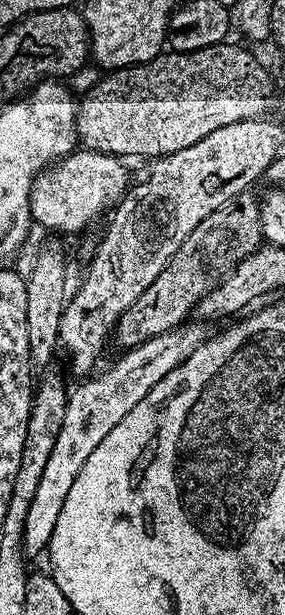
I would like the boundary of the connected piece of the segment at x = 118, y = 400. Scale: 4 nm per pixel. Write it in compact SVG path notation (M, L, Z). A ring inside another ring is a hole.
M186 321L174 330L159 334L142 345L125 350L124 354L110 369L83 380L82 385L69 392L66 414L62 421L62 429L54 441L53 452L46 461L45 472L38 481L37 492L30 503L30 510L23 525L24 551L32 557L43 554L53 537L54 527L58 523L62 506L70 493L74 480L82 471L82 466L90 459L94 449L102 443L110 430L118 422L125 419L126 414L134 409L138 402L146 397L166 375L178 364L184 363L208 338L207 327L200 321Z

